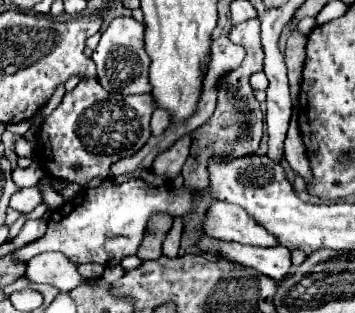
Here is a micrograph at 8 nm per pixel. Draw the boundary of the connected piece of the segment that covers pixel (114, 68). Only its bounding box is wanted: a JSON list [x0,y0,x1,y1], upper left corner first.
[92,16,150,94]

